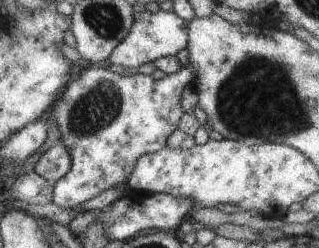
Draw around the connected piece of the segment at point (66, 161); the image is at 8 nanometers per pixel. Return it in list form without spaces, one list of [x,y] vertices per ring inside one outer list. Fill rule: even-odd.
[[[57,140],[52,149],[47,149],[33,167],[33,171],[42,179],[54,183],[65,176],[71,166],[69,148],[65,148],[61,140]]]

